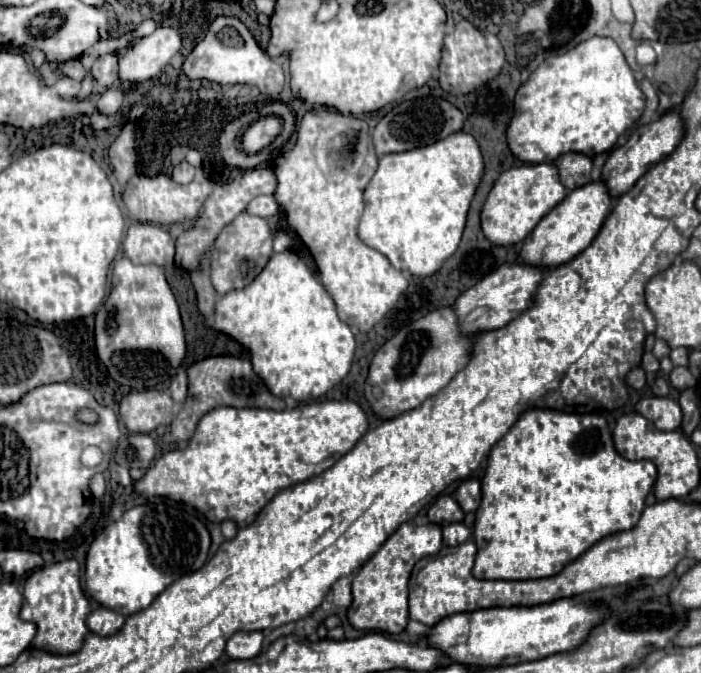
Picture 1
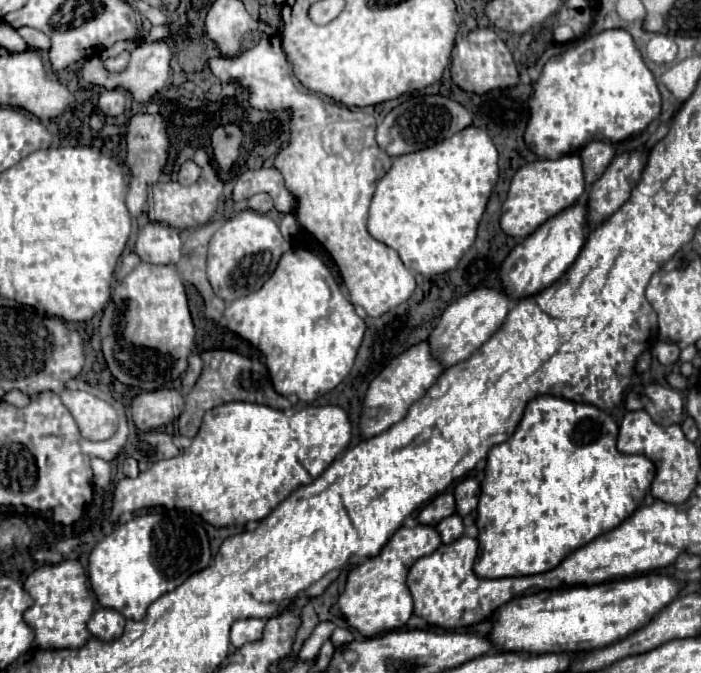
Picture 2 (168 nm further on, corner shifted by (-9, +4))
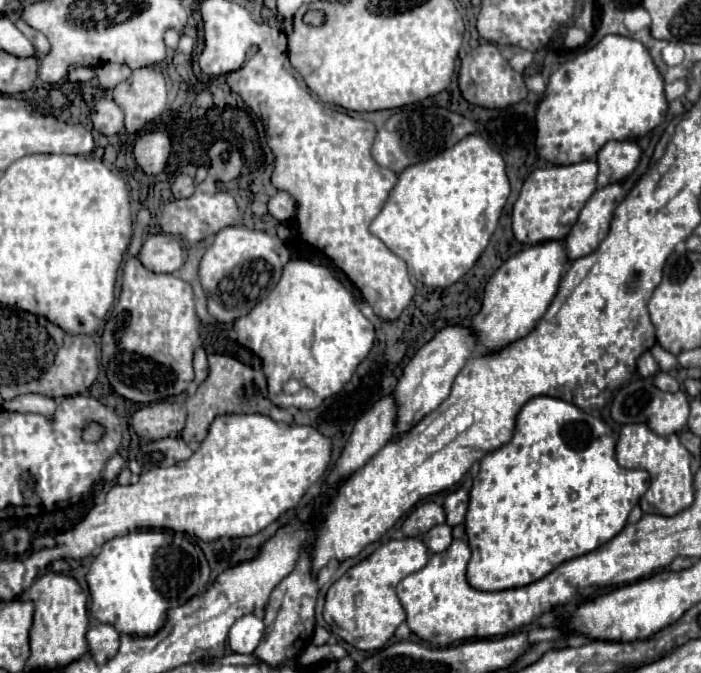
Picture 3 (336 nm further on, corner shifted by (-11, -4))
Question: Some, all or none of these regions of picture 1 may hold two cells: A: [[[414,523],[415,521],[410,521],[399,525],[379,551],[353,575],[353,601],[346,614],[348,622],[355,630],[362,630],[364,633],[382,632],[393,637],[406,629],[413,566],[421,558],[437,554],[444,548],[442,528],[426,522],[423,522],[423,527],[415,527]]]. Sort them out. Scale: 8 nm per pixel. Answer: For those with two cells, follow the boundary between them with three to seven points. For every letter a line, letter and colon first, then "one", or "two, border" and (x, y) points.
A: one

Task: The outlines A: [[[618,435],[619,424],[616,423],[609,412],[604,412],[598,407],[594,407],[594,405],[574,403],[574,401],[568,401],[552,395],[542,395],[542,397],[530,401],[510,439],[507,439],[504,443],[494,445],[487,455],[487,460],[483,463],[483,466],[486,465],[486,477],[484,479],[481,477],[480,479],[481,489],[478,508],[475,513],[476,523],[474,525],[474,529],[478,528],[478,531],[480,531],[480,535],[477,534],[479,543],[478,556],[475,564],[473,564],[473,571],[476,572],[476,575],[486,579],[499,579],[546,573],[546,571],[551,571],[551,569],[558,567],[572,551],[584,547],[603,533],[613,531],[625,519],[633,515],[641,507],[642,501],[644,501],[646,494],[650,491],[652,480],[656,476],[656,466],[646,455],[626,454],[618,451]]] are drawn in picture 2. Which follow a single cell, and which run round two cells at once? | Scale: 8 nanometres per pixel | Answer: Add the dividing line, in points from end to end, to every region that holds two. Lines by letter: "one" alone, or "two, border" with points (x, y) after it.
A: one

